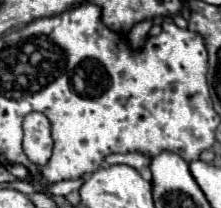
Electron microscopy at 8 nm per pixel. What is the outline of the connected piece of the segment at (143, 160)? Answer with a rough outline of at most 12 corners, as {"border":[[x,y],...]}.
{"border":[[138,152],[110,154],[108,164],[128,164],[136,170],[148,168],[150,158]]}

